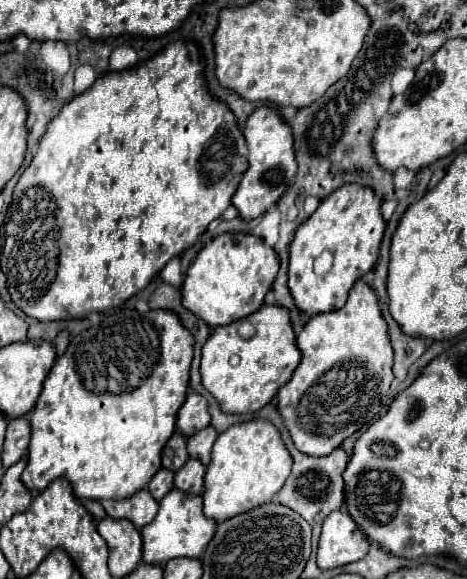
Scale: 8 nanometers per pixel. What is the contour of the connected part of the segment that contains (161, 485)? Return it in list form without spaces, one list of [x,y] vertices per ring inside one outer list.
[[[160,469],[160,471],[152,477],[152,481],[150,481],[150,485],[148,485],[150,493],[160,501],[160,499],[172,489],[172,479],[174,479],[174,471]]]

